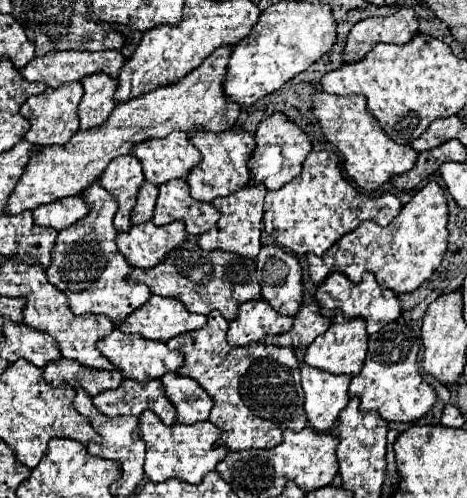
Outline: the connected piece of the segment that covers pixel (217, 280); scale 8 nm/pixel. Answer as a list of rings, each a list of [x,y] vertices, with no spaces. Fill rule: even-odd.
[[[189,239],[177,249],[171,249],[165,255],[165,261],[161,261],[153,269],[133,269],[127,281],[145,283],[155,295],[175,297],[191,313],[209,315],[211,311],[219,311],[227,321],[237,317],[237,307],[243,301],[261,297],[261,285],[255,277],[255,261],[247,261],[245,257],[241,257],[239,263],[237,253],[217,249],[203,251],[195,241]]]

